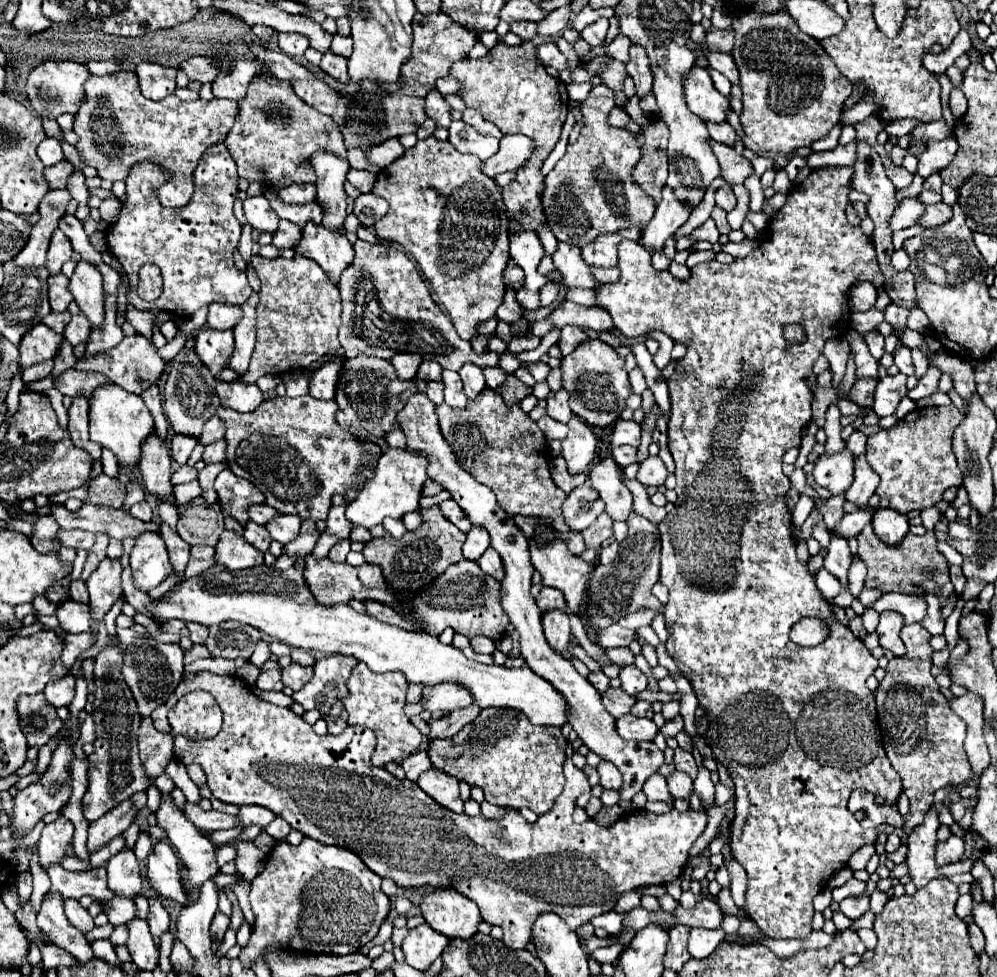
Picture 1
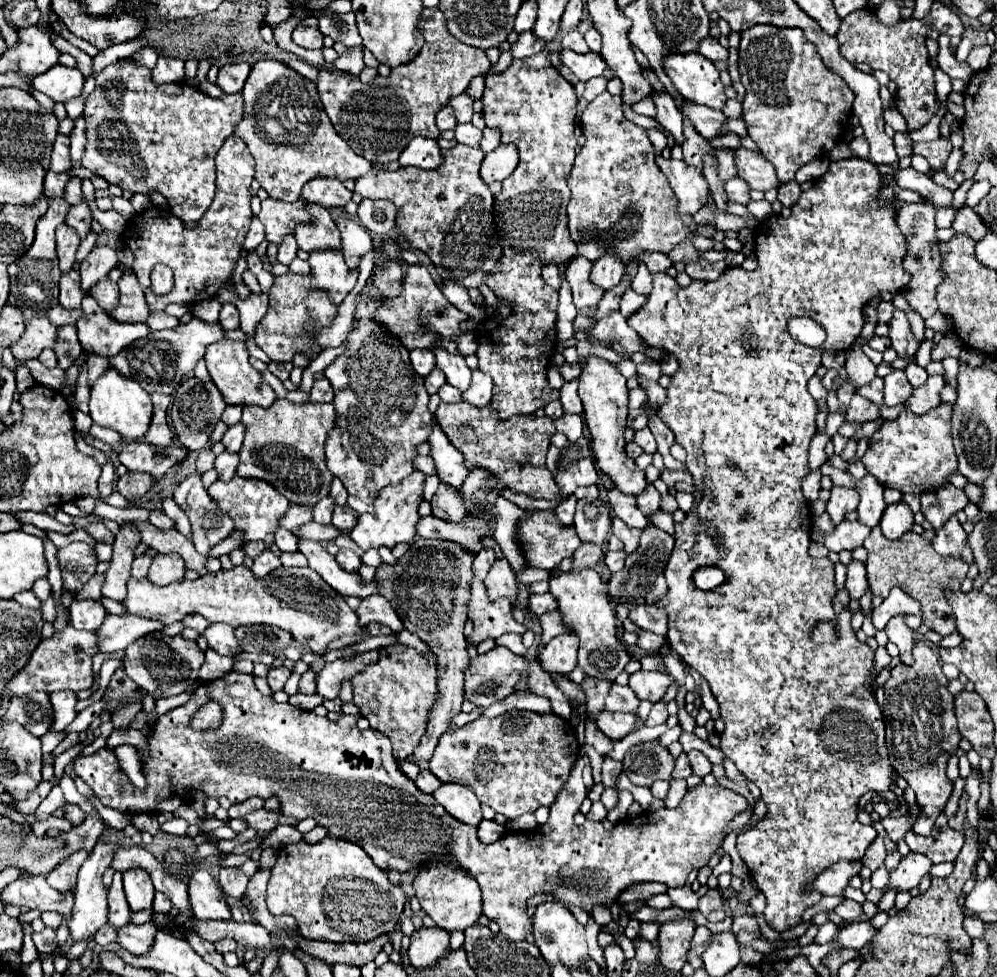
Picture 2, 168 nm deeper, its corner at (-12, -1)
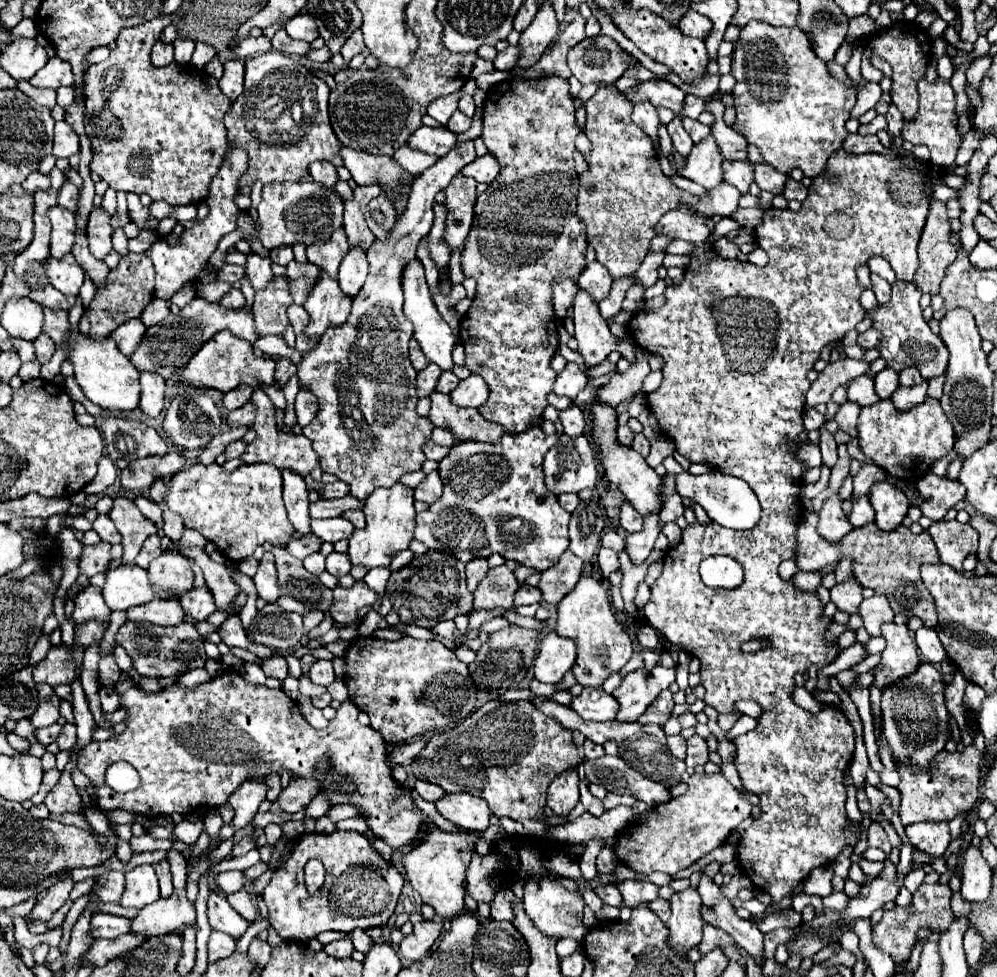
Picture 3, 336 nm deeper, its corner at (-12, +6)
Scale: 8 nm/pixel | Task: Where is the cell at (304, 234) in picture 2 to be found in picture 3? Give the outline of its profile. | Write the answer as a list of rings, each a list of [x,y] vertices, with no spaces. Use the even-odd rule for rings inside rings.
[[[339,228],[331,234],[331,238],[309,244],[307,246],[307,258],[311,264],[325,268],[329,272],[329,276],[337,278],[337,270],[339,270],[339,264],[345,256],[345,250],[349,250],[347,236],[345,236],[345,230]]]

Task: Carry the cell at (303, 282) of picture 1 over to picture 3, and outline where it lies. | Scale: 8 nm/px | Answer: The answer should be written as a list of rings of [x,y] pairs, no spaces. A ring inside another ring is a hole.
[[[277,276],[263,294],[255,294],[253,316],[258,337],[282,335],[289,326],[287,308],[293,304],[289,278]]]

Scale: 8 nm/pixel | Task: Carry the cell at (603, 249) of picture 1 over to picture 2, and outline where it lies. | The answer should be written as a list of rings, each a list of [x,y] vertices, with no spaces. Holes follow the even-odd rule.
[[[603,255],[601,259],[597,259],[593,263],[589,281],[593,281],[593,285],[601,287],[603,291],[609,291],[611,287],[615,287],[621,281],[623,269],[625,269],[623,263],[615,255]]]

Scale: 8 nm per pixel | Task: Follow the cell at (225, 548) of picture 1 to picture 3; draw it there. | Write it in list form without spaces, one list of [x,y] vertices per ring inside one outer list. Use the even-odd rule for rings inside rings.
[[[265,552],[257,574],[253,576],[253,582],[257,586],[257,594],[267,600],[267,602],[275,602],[279,596],[279,584],[277,584],[277,574],[275,574],[275,558],[271,552]]]

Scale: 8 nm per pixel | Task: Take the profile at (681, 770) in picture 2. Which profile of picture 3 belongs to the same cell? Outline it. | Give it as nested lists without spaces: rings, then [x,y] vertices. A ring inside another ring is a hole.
[[[669,736],[667,738],[667,746],[669,746],[669,750],[671,750],[671,754],[675,756],[675,758],[679,758],[679,760],[685,760],[685,752],[687,752],[687,742],[685,742],[685,738],[683,736]]]

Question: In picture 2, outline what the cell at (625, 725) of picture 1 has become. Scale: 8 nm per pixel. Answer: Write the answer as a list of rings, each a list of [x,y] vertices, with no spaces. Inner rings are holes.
[[[603,709],[595,719],[589,713],[585,713],[585,719],[593,721],[599,727],[599,731],[605,733],[613,741],[623,739],[631,731],[631,727],[635,723],[633,713],[613,713],[613,711],[607,711],[607,709]]]

